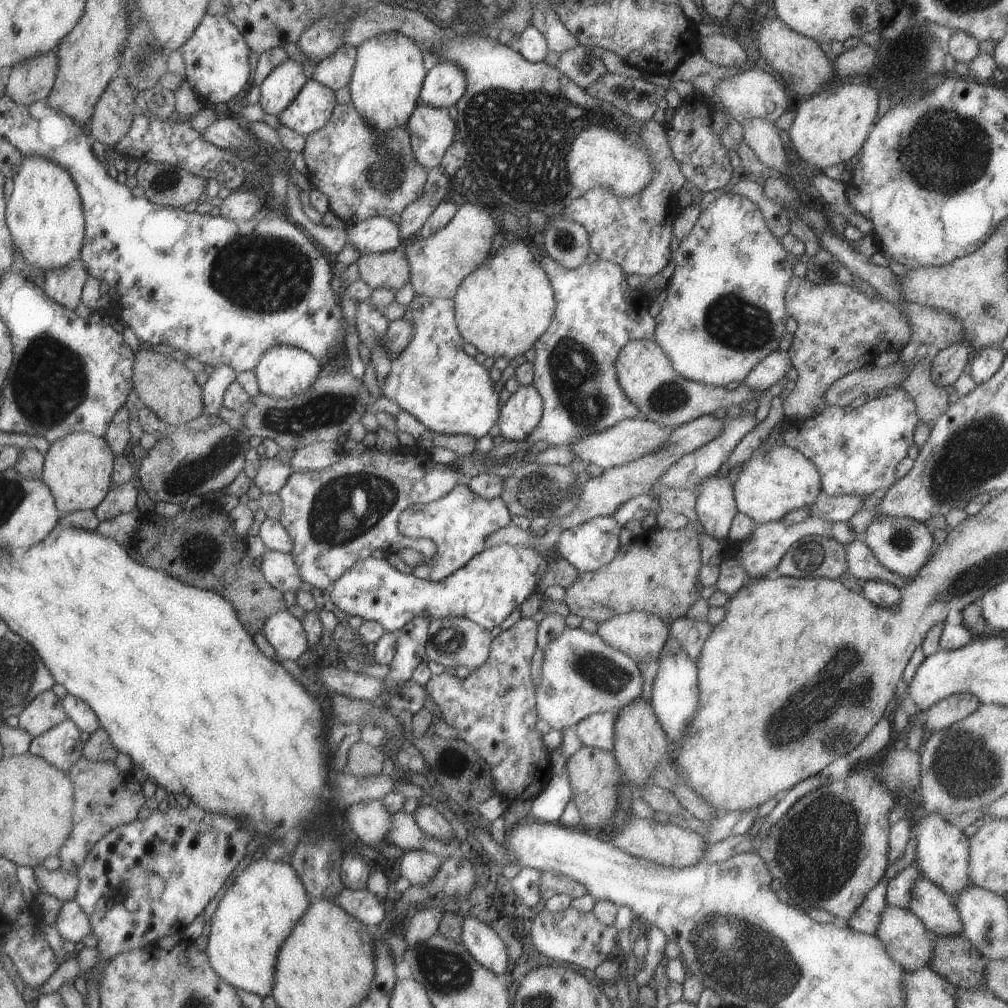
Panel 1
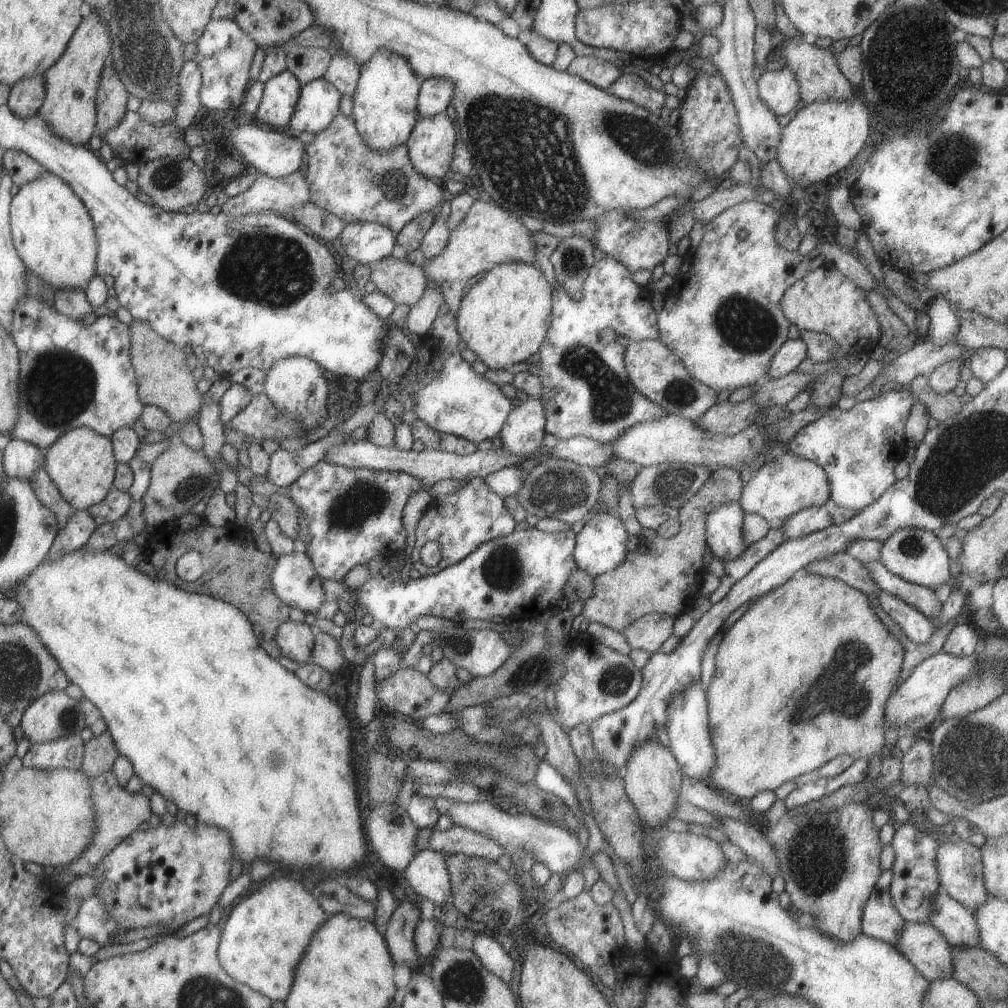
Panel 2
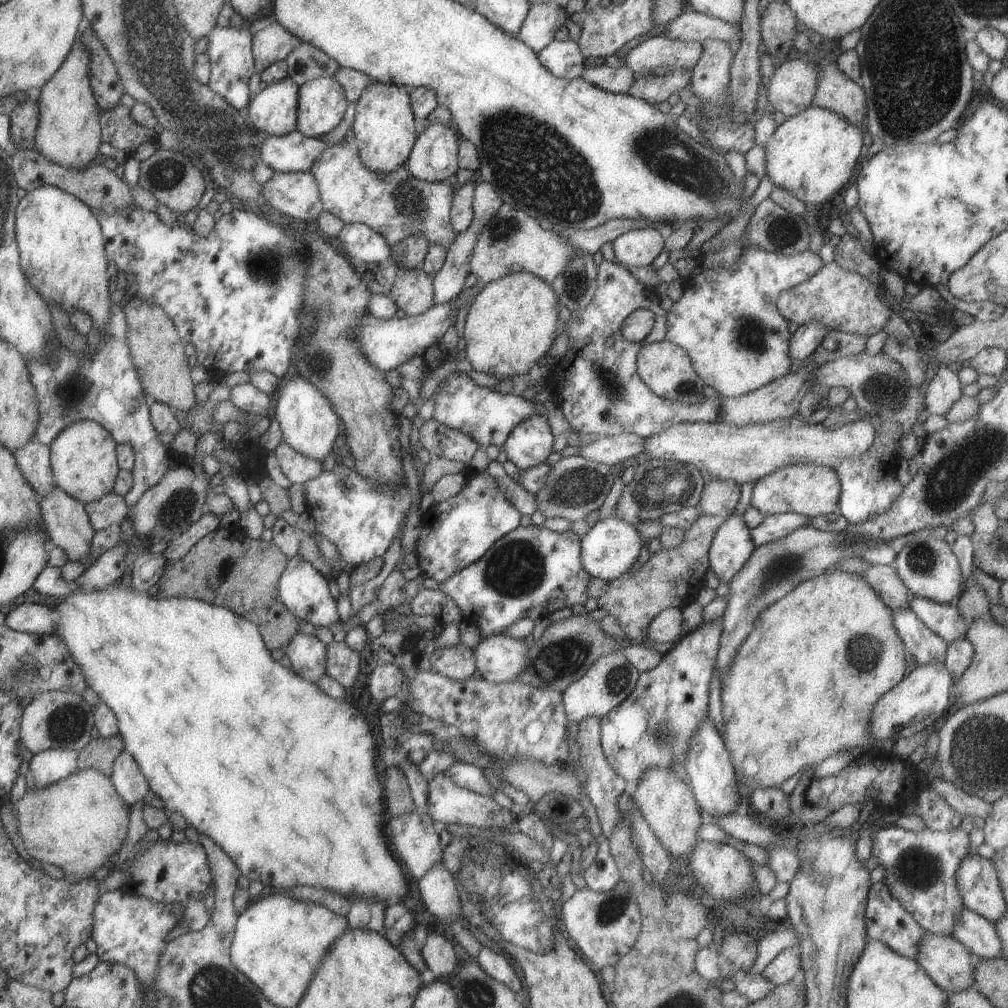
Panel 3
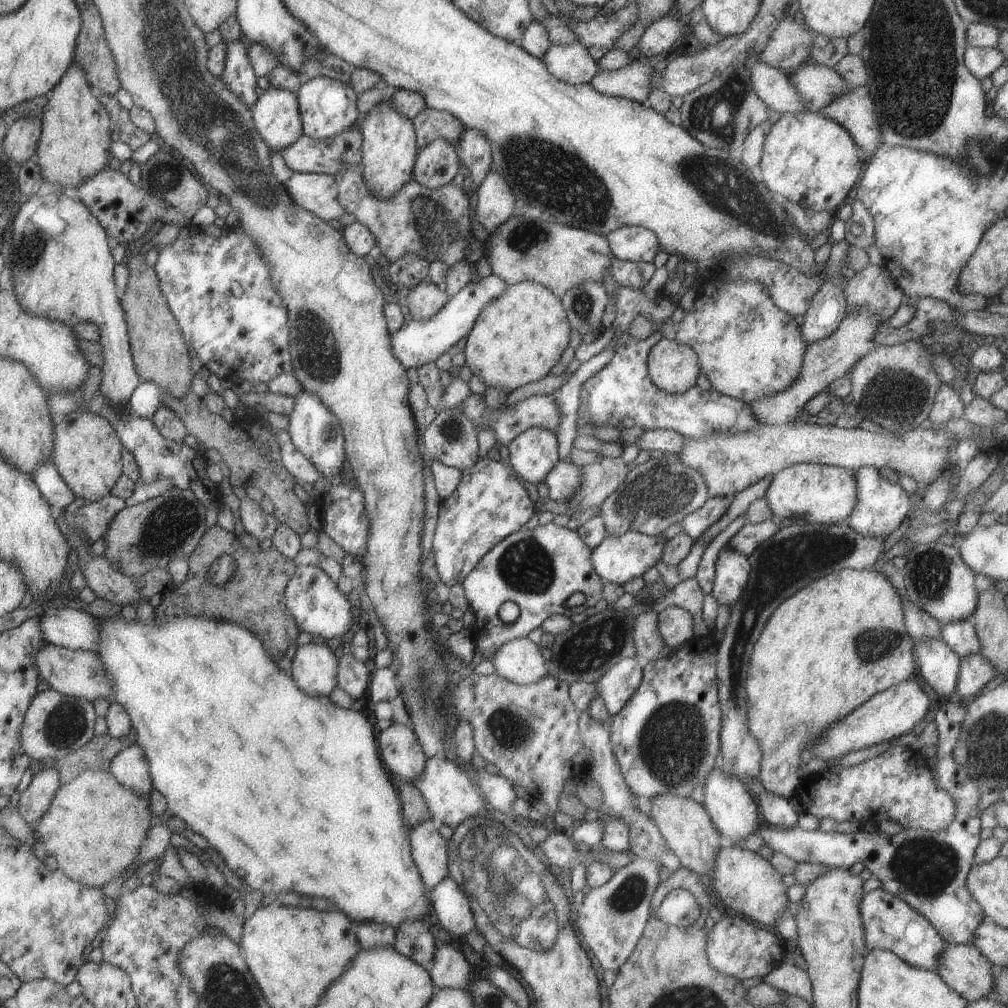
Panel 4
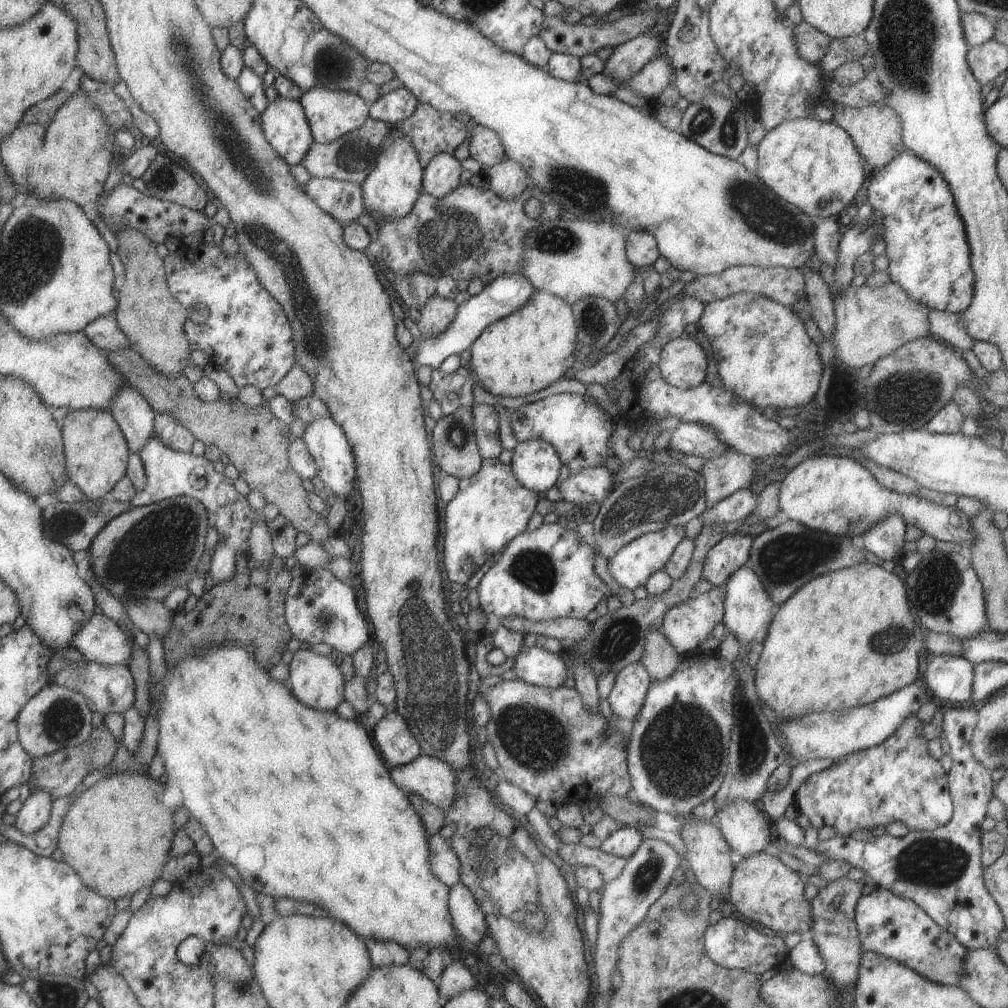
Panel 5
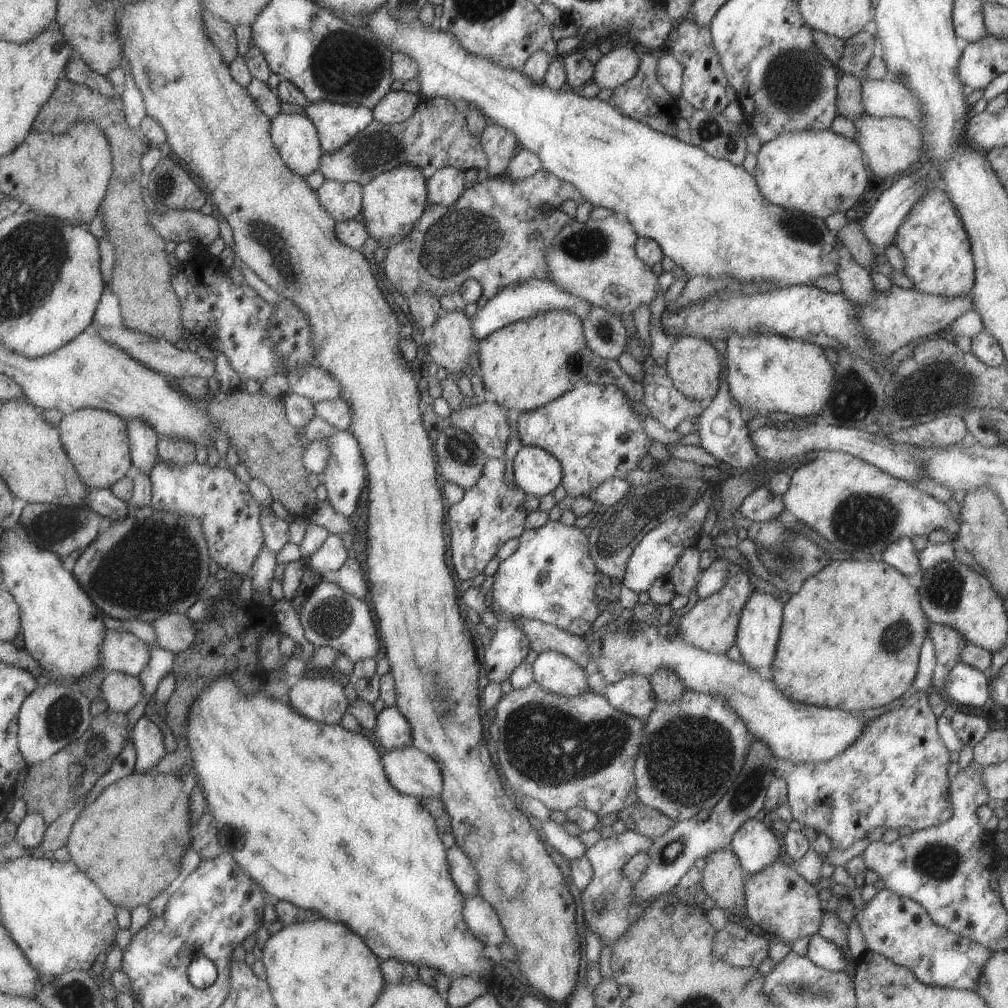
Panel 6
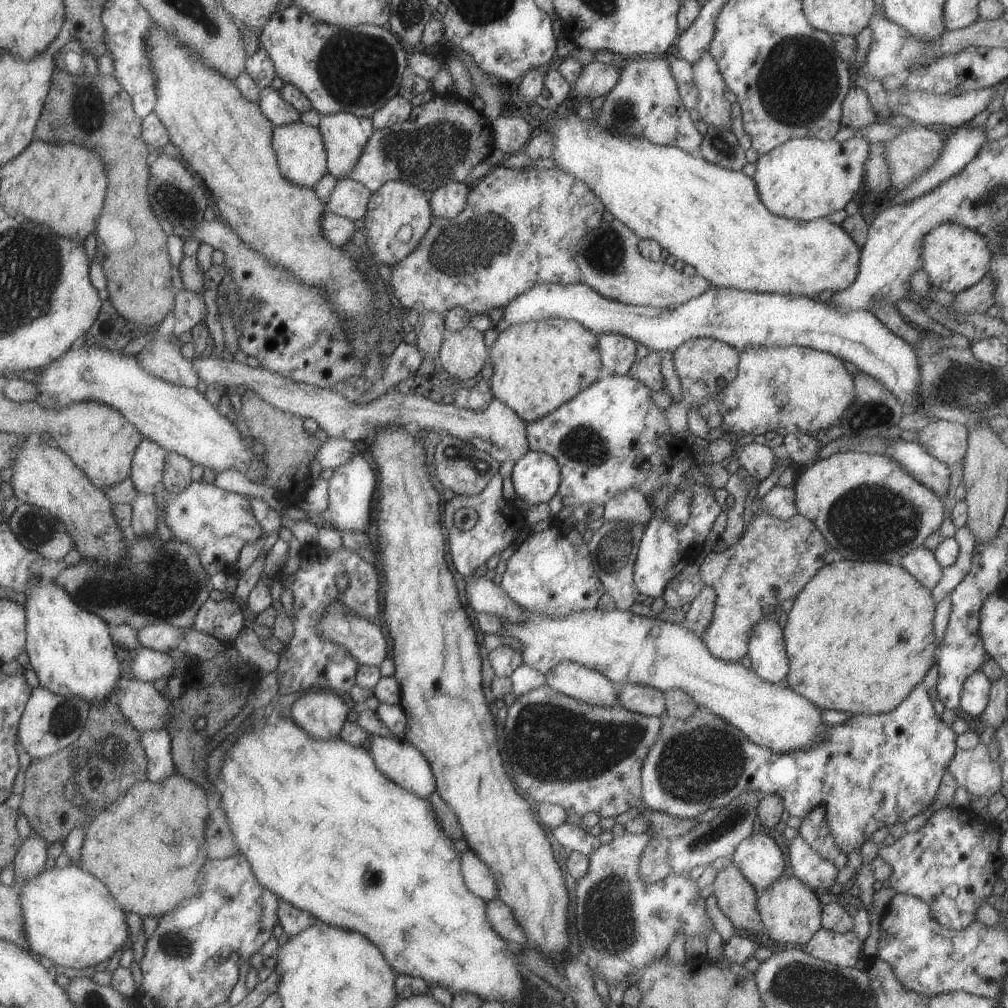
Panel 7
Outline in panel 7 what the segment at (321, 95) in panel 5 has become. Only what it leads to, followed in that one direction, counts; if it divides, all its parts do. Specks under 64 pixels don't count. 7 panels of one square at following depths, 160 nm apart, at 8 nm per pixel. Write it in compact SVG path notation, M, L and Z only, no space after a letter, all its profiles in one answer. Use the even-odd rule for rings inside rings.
M351 113L319 117L317 128L325 147L327 173L336 180L345 179L373 132L372 120Z

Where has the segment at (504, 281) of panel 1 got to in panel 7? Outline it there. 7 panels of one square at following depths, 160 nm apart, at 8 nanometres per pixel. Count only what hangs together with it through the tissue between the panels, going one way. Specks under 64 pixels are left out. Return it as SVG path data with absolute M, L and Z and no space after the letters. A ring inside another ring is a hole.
M569 319L530 320L510 325L499 333L488 351L493 366L489 379L490 392L499 402L506 404L526 423L536 421L559 405L571 400L578 392L598 381L603 372L598 349L598 336Z

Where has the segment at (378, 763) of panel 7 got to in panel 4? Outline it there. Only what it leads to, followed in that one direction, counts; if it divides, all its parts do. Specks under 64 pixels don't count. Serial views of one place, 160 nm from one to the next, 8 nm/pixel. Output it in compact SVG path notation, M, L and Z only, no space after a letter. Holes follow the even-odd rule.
M427 756L423 770L417 778L411 780L411 783L419 790L424 804L431 814L431 821L436 824L445 824L453 830L457 824L465 821L465 818L477 818L477 816L487 818L490 815L485 809L486 800L478 788L469 782L466 772L461 770L455 761Z

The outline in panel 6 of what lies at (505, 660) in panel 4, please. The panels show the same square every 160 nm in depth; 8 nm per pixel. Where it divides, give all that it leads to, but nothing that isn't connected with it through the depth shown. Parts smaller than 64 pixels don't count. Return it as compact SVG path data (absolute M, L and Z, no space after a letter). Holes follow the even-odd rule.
M555 651L540 652L531 665L534 682L546 691L578 697L590 690L586 669Z

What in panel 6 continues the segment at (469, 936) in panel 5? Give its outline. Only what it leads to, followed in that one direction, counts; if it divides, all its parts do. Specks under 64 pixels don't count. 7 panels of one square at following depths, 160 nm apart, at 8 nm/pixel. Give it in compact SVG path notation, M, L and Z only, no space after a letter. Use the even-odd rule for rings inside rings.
M464 895L463 918L473 936L486 945L506 942L500 920L494 908L477 895Z

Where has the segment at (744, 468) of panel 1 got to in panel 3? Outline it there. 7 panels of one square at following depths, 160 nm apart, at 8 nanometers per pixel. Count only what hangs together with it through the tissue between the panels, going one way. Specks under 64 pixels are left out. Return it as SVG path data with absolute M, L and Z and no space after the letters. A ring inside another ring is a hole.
M791 464L776 469L753 483L749 506L759 510L762 516L780 513L798 513L809 518L837 512L838 480L833 469L815 464Z

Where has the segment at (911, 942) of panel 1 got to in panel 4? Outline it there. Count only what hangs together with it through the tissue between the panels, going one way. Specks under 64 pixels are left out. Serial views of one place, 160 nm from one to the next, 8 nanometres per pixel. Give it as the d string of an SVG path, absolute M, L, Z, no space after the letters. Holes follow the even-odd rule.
M970 942L946 943L937 958L935 972L949 989L958 993L967 1003L992 996L996 967Z

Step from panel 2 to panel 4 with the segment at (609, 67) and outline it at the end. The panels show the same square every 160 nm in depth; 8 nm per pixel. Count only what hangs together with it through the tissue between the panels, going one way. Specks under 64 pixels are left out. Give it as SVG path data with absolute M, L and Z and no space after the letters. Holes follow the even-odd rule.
M635 58L618 70L601 70L591 78L590 86L603 95L624 97L650 107L648 96L654 87L651 69L656 62L641 64Z

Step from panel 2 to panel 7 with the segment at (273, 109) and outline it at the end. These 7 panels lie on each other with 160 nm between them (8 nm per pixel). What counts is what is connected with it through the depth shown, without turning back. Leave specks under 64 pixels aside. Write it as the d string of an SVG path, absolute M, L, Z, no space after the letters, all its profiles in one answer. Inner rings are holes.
M301 121L277 125L273 129L271 142L281 176L287 182L312 189L327 173L325 147L317 127L305 125Z

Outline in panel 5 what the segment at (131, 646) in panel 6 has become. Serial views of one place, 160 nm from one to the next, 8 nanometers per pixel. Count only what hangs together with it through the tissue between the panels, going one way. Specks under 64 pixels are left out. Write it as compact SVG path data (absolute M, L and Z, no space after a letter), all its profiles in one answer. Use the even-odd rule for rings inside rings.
M95 612L72 636L71 644L87 662L127 667L132 644L125 634L111 619Z

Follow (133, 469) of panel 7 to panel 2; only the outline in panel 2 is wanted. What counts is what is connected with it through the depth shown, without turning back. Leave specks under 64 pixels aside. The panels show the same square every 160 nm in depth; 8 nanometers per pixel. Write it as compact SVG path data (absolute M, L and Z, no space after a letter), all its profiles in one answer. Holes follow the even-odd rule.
M45 171L35 180L19 187L9 209L12 243L29 272L37 275L55 290L69 289L83 294L96 274L97 241L94 224L81 199L56 174Z

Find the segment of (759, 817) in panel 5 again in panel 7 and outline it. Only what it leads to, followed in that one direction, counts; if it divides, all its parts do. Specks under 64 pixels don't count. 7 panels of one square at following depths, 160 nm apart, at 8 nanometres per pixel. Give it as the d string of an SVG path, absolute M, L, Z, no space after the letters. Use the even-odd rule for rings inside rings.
M762 830L744 838L729 859L758 892L765 890L781 876L785 868L781 850Z

